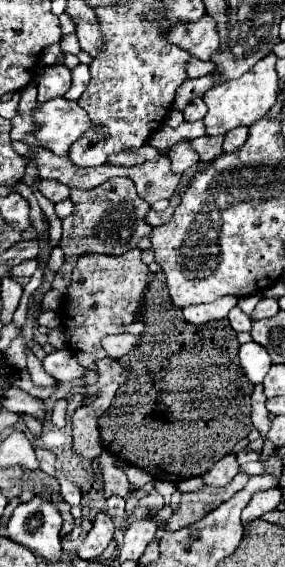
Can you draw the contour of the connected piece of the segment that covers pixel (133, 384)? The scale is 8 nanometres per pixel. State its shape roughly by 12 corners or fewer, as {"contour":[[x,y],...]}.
{"contour":[[163,271],[99,417],[177,485],[251,433],[229,321],[187,323]]}

